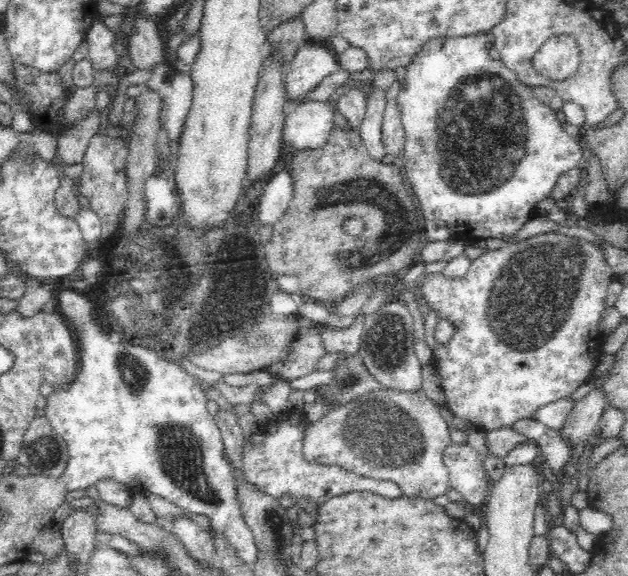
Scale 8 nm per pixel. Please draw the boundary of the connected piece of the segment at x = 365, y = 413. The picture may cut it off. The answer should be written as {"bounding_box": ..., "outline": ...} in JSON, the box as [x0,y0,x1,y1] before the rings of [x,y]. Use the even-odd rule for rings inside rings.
{"bounding_box":[303,389,451,500],"outline":[[[422,389],[412,393],[377,390],[336,407],[324,418],[314,422],[303,440],[303,455],[316,464],[338,464],[384,485],[394,483],[401,489],[403,497],[432,500],[446,495],[451,488],[449,470],[443,463],[444,451],[450,442],[450,428],[446,420],[436,403]]]}

